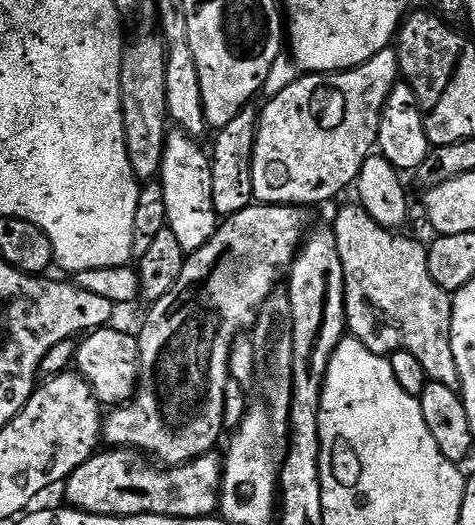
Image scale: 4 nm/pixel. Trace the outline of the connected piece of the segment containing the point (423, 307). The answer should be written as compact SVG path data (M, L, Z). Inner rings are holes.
M347 206L335 218L335 247L341 256L341 264L347 281L345 304L347 305L347 329L350 337L355 338L369 352L390 356L398 350L413 352L421 360L428 379L445 384L445 388L459 389L457 360L453 360L451 343L451 300L452 295L440 288L429 276L427 246L414 242L411 238L402 238L399 232L377 224L375 217L362 206Z

